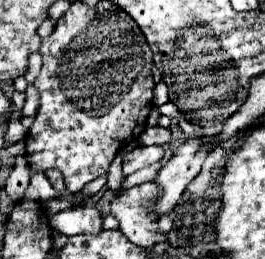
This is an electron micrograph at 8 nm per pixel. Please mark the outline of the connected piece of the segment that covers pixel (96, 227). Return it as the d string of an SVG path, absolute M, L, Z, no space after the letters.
M74 206L50 216L50 228L54 232L62 232L68 236L86 234L94 236L102 230L102 216L92 206Z

